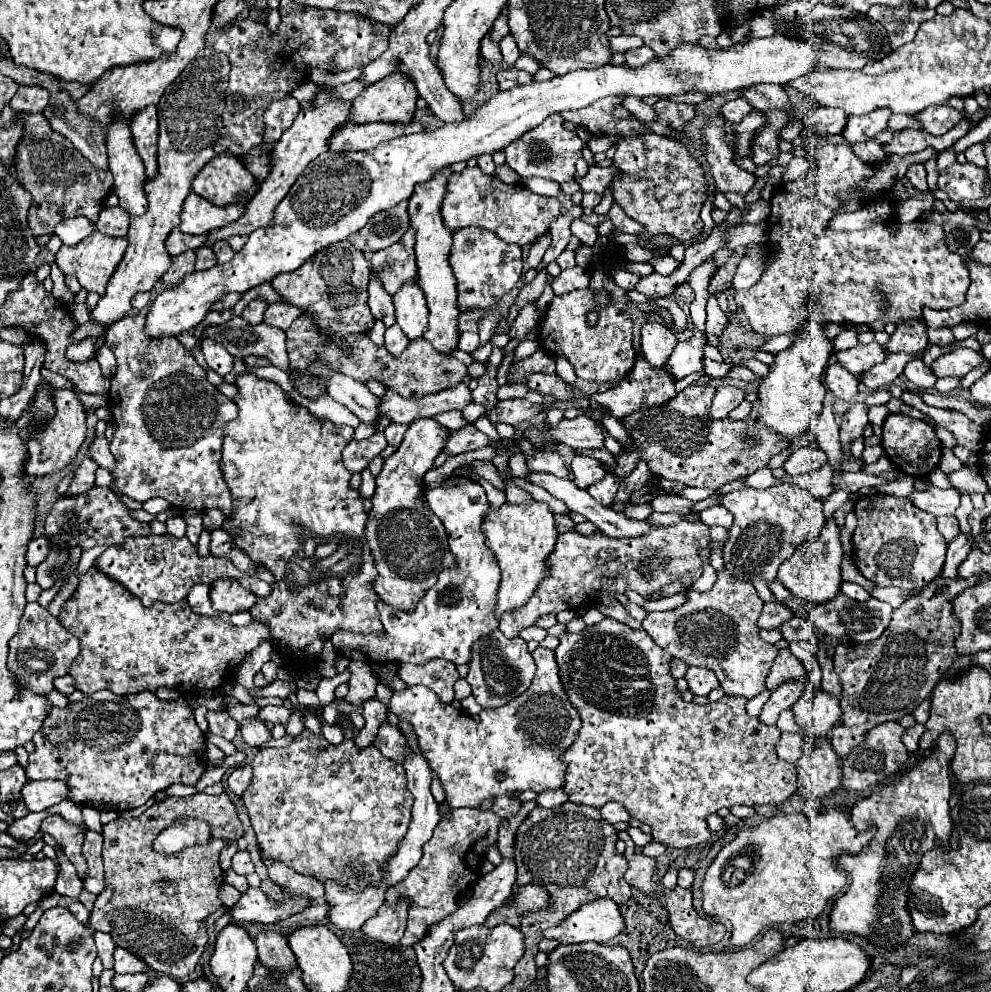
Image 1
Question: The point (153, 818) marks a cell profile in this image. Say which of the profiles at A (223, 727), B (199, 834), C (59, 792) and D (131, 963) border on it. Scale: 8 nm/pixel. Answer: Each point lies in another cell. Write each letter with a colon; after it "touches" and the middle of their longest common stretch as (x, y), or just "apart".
A: apart
B: touches (189, 845)
C: apart
D: touches (134, 955)

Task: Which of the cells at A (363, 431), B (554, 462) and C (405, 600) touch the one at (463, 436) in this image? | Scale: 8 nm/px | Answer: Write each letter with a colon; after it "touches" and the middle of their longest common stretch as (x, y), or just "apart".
A: apart
B: apart
C: touches (445, 441)

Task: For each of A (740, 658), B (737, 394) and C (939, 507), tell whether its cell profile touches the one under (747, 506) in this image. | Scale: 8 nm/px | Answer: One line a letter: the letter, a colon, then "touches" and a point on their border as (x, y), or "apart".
A: touches (735, 575)
B: apart
C: apart

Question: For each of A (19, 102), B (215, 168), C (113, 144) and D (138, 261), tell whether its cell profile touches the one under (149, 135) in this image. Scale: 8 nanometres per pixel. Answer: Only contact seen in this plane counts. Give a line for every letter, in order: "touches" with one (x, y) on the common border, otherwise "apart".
A: apart
B: apart
C: touches (136, 150)
D: touches (157, 143)

